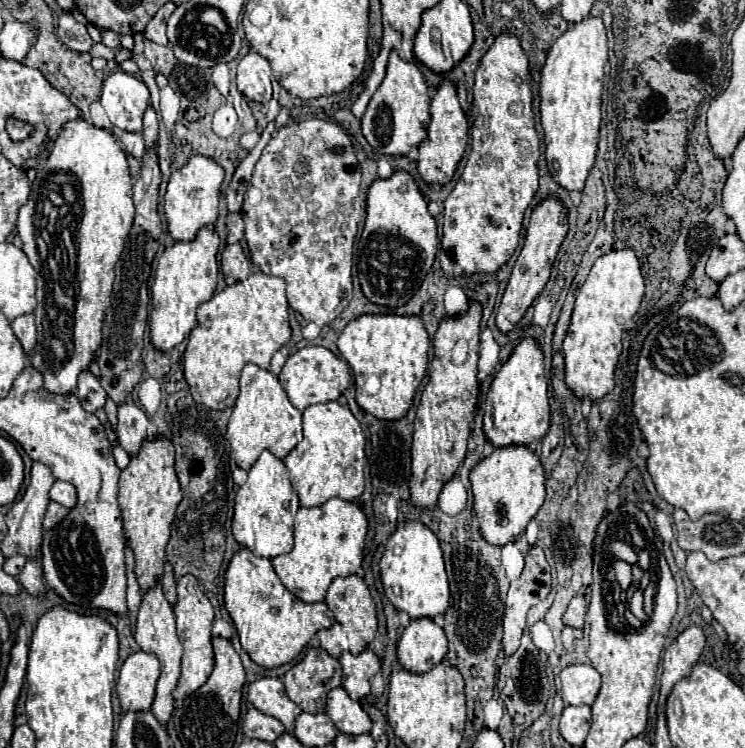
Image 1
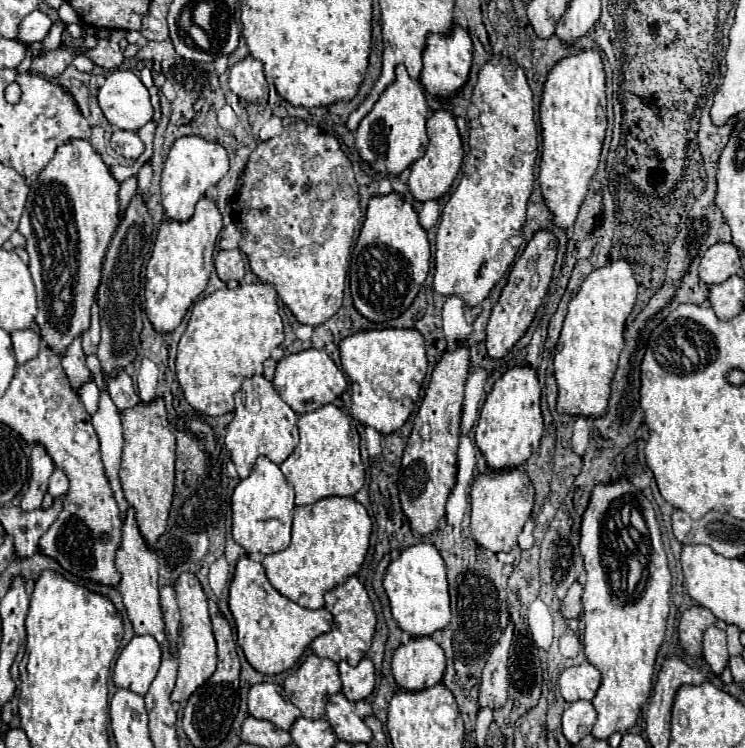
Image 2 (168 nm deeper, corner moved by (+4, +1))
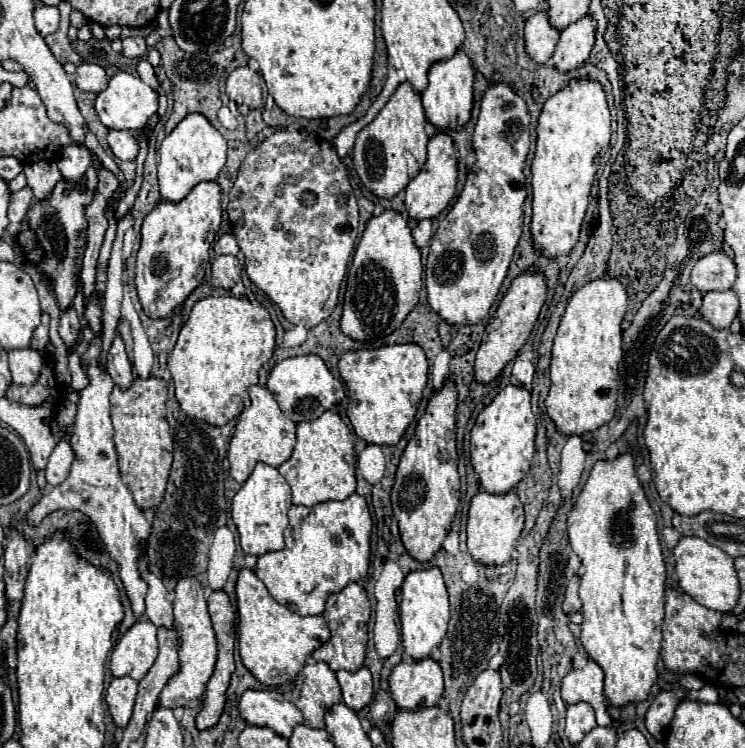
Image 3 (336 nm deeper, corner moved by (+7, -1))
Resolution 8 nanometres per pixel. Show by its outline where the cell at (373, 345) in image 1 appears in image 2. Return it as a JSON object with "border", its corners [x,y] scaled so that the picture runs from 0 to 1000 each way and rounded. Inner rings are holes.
{"border":[[[557,439],[490,441],[458,455],[455,471],[458,492],[471,508],[471,556],[511,580],[536,575],[554,551],[573,500],[568,449]]]}

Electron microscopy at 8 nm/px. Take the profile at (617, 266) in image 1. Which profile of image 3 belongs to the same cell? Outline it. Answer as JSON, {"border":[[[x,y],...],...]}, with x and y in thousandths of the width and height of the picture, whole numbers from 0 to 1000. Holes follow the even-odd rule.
{"border":[[[824,372],[784,380],[765,398],[741,463],[738,524],[733,551],[752,580],[787,580],[816,567],[827,551],[830,489],[835,481],[835,428],[843,409],[840,385]]]}

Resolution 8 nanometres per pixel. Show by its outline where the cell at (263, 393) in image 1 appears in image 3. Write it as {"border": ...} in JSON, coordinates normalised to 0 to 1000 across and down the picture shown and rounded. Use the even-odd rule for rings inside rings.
{"border":[[[336,516],[333,519],[338,540],[322,553],[317,578],[306,596],[306,618],[309,618],[309,636],[317,644],[330,644],[330,639],[338,634],[344,618],[354,618],[365,626],[373,626],[381,620],[395,602],[397,594],[397,567],[376,548],[368,529],[354,516]]]}

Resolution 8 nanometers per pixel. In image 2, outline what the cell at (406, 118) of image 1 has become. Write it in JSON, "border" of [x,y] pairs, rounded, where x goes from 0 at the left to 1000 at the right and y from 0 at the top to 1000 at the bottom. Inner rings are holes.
{"border":[[[536,86],[530,91],[530,107],[517,118],[517,123],[509,128],[509,134],[503,136],[503,142],[498,144],[498,150],[482,163],[482,171],[477,174],[477,193],[479,201],[485,206],[485,211],[490,217],[498,219],[498,225],[506,233],[538,233],[546,222],[552,222],[573,198],[573,179],[570,179],[570,163],[576,158],[576,142],[570,134],[570,123],[562,107],[554,107],[544,88]]]}

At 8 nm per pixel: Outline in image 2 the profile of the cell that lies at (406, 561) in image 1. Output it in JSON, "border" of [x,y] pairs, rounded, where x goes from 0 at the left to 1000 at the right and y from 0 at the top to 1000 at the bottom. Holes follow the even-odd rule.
{"border":[[[562,725],[541,733],[533,746],[519,757],[514,773],[517,791],[525,805],[525,818],[541,845],[552,850],[579,850],[584,842],[595,842],[603,834],[603,791],[597,773],[597,754],[587,733],[576,725]]]}

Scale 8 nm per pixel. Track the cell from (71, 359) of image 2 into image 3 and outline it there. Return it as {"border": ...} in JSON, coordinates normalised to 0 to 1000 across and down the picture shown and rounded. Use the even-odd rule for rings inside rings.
{"border":[[[94,409],[94,414],[86,414],[81,422],[81,449],[89,457],[89,463],[97,463],[102,457],[105,441],[107,441],[107,428],[102,414]]]}

